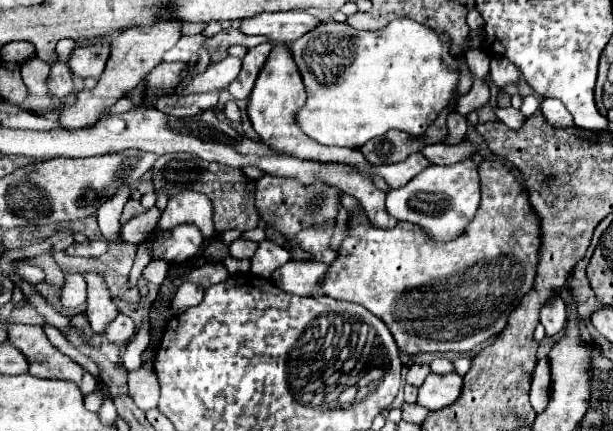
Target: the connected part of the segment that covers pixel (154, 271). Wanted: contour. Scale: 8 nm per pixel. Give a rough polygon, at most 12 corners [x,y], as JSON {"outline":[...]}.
{"outline":[[151,261],[143,277],[153,285],[163,285],[169,265]]}

